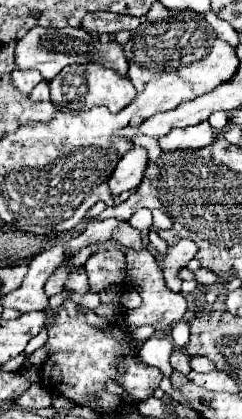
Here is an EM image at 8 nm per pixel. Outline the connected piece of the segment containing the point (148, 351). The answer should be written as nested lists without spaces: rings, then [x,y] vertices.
[[[148,338],[144,342],[144,346],[142,346],[142,350],[138,352],[138,356],[146,364],[156,366],[158,370],[162,370],[166,378],[170,378],[172,372],[174,372],[174,368],[168,362],[172,350],[174,350],[174,346],[172,346],[172,340],[170,338]]]

